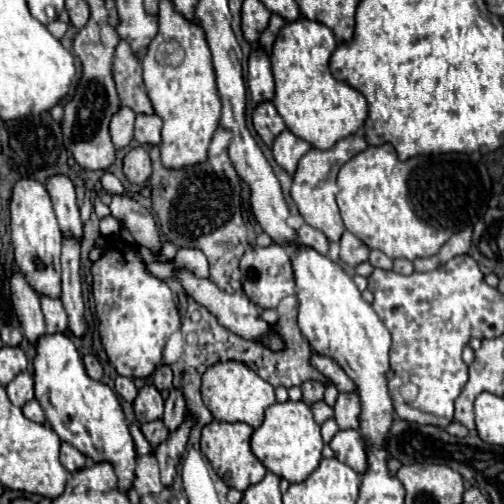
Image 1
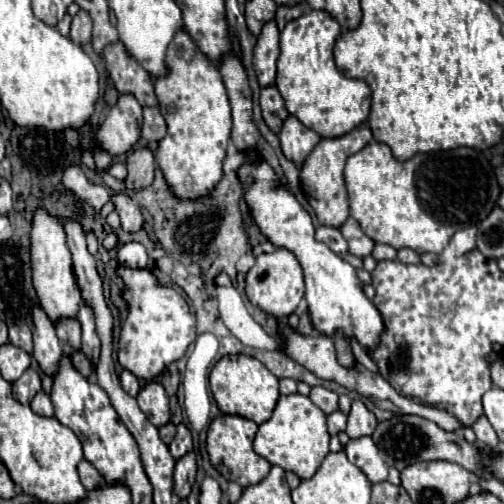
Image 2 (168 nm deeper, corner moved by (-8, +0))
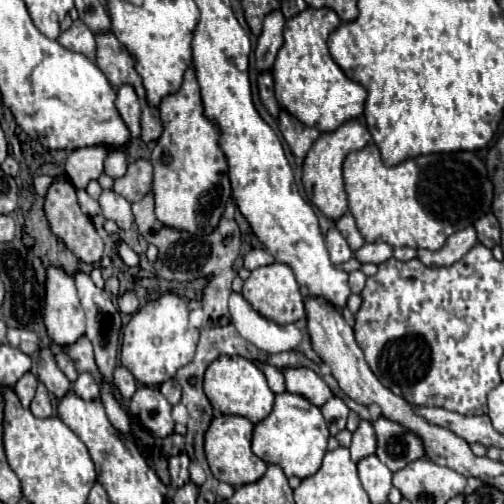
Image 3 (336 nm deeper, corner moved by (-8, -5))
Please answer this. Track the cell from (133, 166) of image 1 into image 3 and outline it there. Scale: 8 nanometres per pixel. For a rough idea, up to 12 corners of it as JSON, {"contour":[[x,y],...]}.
{"contour":[[128,164],[114,180],[114,192],[138,202],[152,190],[152,164]]}

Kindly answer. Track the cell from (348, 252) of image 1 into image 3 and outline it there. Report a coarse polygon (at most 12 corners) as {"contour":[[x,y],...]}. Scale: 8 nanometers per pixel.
{"contour":[[350,212],[336,222],[352,252],[364,246],[354,216]]}

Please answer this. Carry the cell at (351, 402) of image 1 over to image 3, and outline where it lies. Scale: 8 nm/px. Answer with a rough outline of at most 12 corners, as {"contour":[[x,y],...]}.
{"contour":[[360,420],[350,444],[352,460],[376,452],[376,434]]}

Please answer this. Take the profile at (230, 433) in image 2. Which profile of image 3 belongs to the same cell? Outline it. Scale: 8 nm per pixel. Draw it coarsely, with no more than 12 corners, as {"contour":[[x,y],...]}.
{"contour":[[216,416],[206,432],[214,478],[238,488],[264,476],[254,424]]}

